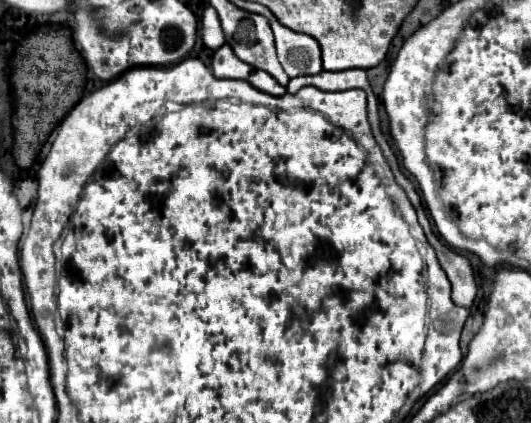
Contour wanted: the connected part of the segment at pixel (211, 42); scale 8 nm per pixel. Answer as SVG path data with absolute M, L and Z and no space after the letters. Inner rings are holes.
M210 6L204 10L200 20L200 38L208 50L218 50L224 44L224 34L222 34L218 14Z

